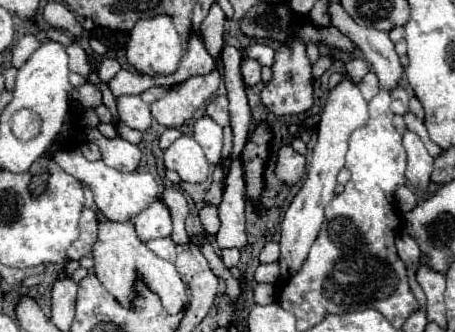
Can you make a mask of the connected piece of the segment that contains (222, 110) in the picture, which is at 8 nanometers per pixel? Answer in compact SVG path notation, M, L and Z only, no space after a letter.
M216 95L208 105L206 105L206 115L220 123L220 127L228 125L228 99L226 95Z

